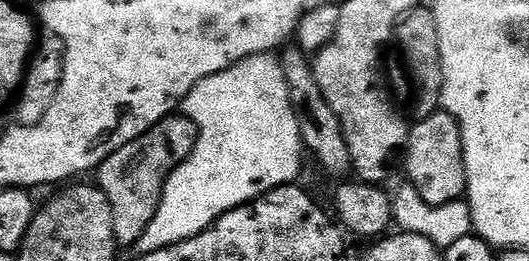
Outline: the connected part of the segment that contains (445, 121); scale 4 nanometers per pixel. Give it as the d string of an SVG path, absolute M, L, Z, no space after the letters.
M438 110L434 114L417 119L411 125L408 133L408 143L406 153L408 157L404 160L404 168L408 171L407 183L422 194L422 202L430 206L442 206L455 200L461 199L467 193L468 183L466 182L466 162L464 161L464 151L462 150L462 134L460 133L460 123L450 115L449 112Z

